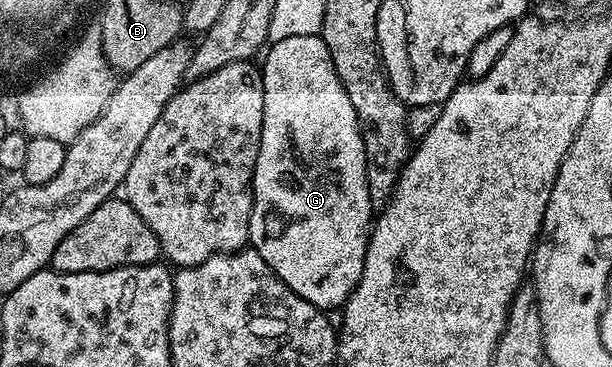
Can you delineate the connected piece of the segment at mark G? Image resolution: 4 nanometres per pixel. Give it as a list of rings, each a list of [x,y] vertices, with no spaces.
[[[320,35],[287,37],[283,41],[272,44],[264,55],[265,63],[260,64],[261,80],[263,81],[263,129],[259,141],[259,157],[255,161],[255,173],[253,174],[253,208],[249,222],[249,247],[257,251],[259,257],[267,261],[271,270],[293,292],[303,297],[303,301],[322,309],[330,309],[329,307],[341,309],[349,299],[349,294],[357,288],[357,282],[363,273],[369,232],[375,219],[375,204],[367,189],[367,165],[365,164],[365,146],[361,136],[361,126],[355,109],[347,98],[347,89],[343,89],[339,81],[339,73],[335,73],[335,65],[331,65],[331,53],[327,53],[327,45]]]

